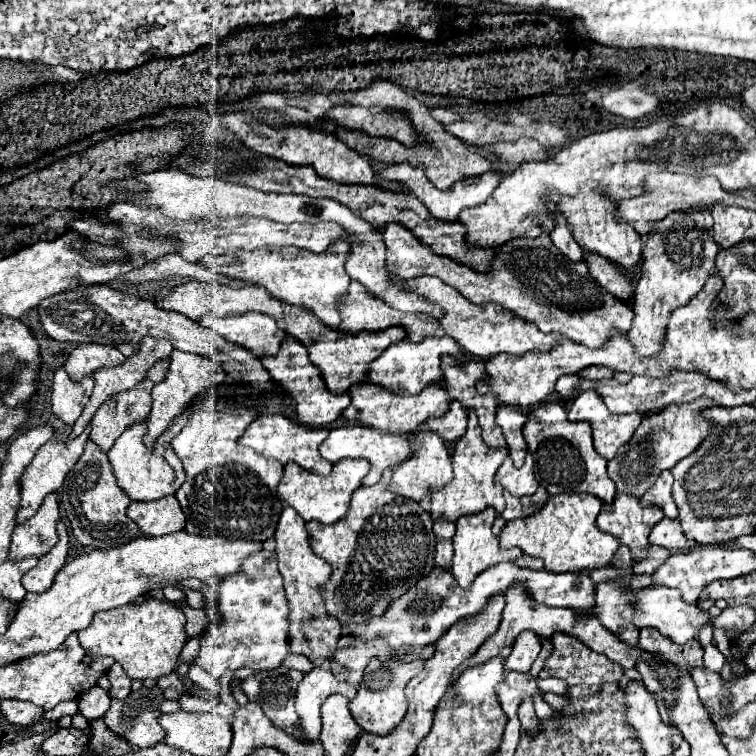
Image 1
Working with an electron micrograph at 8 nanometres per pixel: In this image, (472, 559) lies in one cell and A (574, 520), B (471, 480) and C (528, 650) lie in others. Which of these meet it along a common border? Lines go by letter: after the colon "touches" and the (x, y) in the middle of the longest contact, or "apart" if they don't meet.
A: touches (509, 548)
B: touches (478, 511)
C: apart

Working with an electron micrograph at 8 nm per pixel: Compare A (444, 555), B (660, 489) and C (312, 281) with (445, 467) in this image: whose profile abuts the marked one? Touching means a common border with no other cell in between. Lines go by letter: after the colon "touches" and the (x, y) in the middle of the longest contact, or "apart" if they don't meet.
A: apart
B: apart
C: apart

